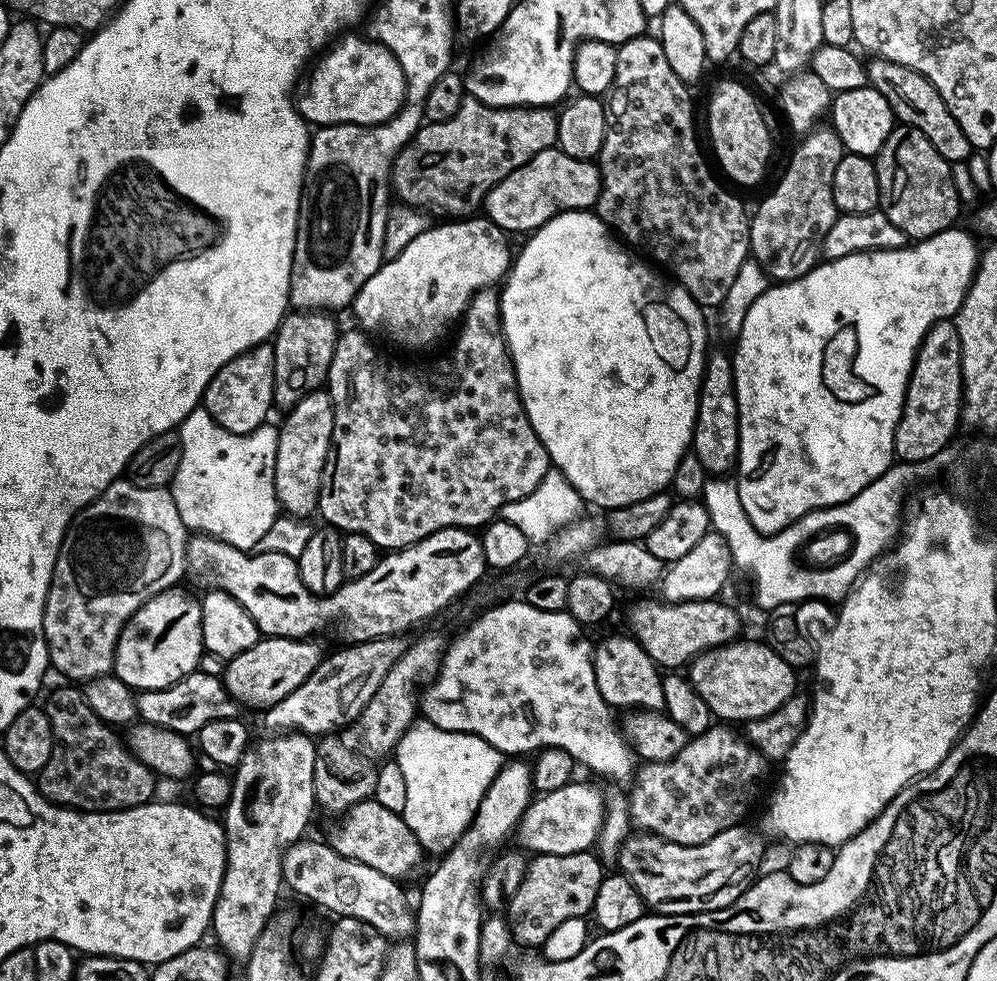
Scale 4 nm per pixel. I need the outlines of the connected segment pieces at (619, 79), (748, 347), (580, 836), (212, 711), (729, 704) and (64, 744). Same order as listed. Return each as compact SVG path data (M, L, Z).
M651 34L635 36L619 45L616 53L618 54L618 70L614 74L612 90L606 96L606 138L602 142L602 150L598 157L600 196L596 200L594 211L621 241L627 242L633 249L641 248L642 251L649 252L665 268L663 271L675 283L683 286L690 294L690 298L694 298L694 302L701 308L705 310L719 309L720 303L723 302L726 293L730 290L730 285L734 283L735 276L738 275L738 266L742 266L742 262L749 259L750 256L749 209L744 209L743 202L734 193L727 192L716 181L717 173L715 171L712 173L708 169L708 164L704 161L703 154L700 153L700 140L696 137L696 116L692 113L692 96L688 93L691 92L689 85L685 84L682 78L678 78L678 74L674 74L674 70L670 67L670 62L666 62L666 50L662 50L662 42Z
M953 226L925 240L917 240L909 243L903 248L880 250L879 252L855 252L846 258L824 260L815 266L809 267L806 275L799 276L797 280L773 283L764 289L762 295L754 302L754 306L750 306L750 310L746 314L746 322L742 322L742 330L739 336L735 337L734 340L736 352L733 351L731 353L732 369L734 370L734 386L736 387L736 401L738 402L738 422L740 423L740 454L737 456L734 465L734 483L738 490L738 498L742 502L742 510L746 510L746 518L750 518L754 530L758 530L760 535L773 536L775 532L781 532L786 526L790 526L798 518L802 518L806 514L810 514L819 508L837 508L839 504L844 504L850 498L854 498L854 494L866 490L866 486L870 486L870 482L874 482L886 469L893 467L894 434L900 421L900 411L904 405L904 395L908 389L908 375L912 372L912 363L916 360L916 352L920 348L920 344L924 340L926 333L928 333L938 321L952 320L956 313L959 312L962 302L964 301L964 296L968 293L968 287L972 284L972 275L976 272L976 265L978 263L978 248L976 252L976 243L978 243L977 237L973 235L971 231L965 230L965 232L963 232L960 226Z
M571 780L566 786L533 799L520 819L514 840L521 849L535 855L587 852L599 841L606 812L604 794L590 784Z
M205 670L192 672L186 678L158 690L140 690L136 692L136 715L145 724L162 726L182 737L195 737L206 726L206 722L215 720L234 720L241 715L241 705L224 688L219 675L211 676Z
M737 638L731 644L723 644L721 648L711 648L708 652L701 652L691 660L686 668L688 681L694 686L694 690L698 690L698 694L702 694L706 706L710 706L713 717L720 722L757 720L778 710L778 706L782 706L798 692L798 688L796 688L797 669L782 662L782 658L778 654L774 654L774 650L767 642L760 641L759 644L756 640L744 639Z
M68 686L72 688L56 688L48 697L42 701L42 707L46 718L50 718L50 730L52 731L52 737L54 738L54 746L52 747L52 753L50 754L50 762L46 762L46 766L38 773L38 787L40 793L52 804L59 804L61 808L74 808L77 812L117 812L118 810L126 810L127 808L133 808L134 806L142 806L149 803L153 799L152 796L156 792L156 783L158 783L158 777L155 772L152 772L142 762L138 762L138 758L133 752L126 747L125 741L120 740L115 736L113 729L109 725L104 724L98 718L98 714L94 714L94 710L90 710L90 706L86 702L83 691L76 686Z

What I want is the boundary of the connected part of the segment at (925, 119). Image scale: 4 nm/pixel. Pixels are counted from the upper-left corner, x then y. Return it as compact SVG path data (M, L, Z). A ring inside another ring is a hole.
M872 58L869 61L866 64L868 84L877 88L890 102L893 117L899 123L909 124L922 130L922 134L926 134L926 138L930 138L934 150L938 150L938 154L942 154L942 158L946 158L950 162L957 162L956 160L964 162L973 155L974 149L971 142L962 134L962 130L958 126L954 114L950 114L946 102L942 102L942 94L938 94L938 90L934 90L934 86L928 79L906 66L898 66L889 60Z

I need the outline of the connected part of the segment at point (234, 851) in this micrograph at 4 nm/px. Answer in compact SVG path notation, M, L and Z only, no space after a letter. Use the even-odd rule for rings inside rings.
M303 732L272 734L269 740L253 743L244 751L244 757L234 769L231 777L232 793L222 809L224 825L224 851L226 863L224 877L218 898L212 911L211 935L216 935L215 943L219 951L229 961L247 962L270 917L277 911L276 899L280 896L284 869L282 853L305 835L312 808L317 807L314 794L314 762L316 761L317 741Z

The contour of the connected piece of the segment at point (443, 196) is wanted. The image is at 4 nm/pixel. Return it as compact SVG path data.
M466 98L454 114L441 124L425 123L416 132L416 136L396 156L392 164L391 191L401 205L418 208L425 214L436 218L468 218L481 211L484 199L490 190L506 174L514 174L518 166L526 166L534 154L556 144L558 134L557 113L551 107L546 108L487 108L482 102Z

